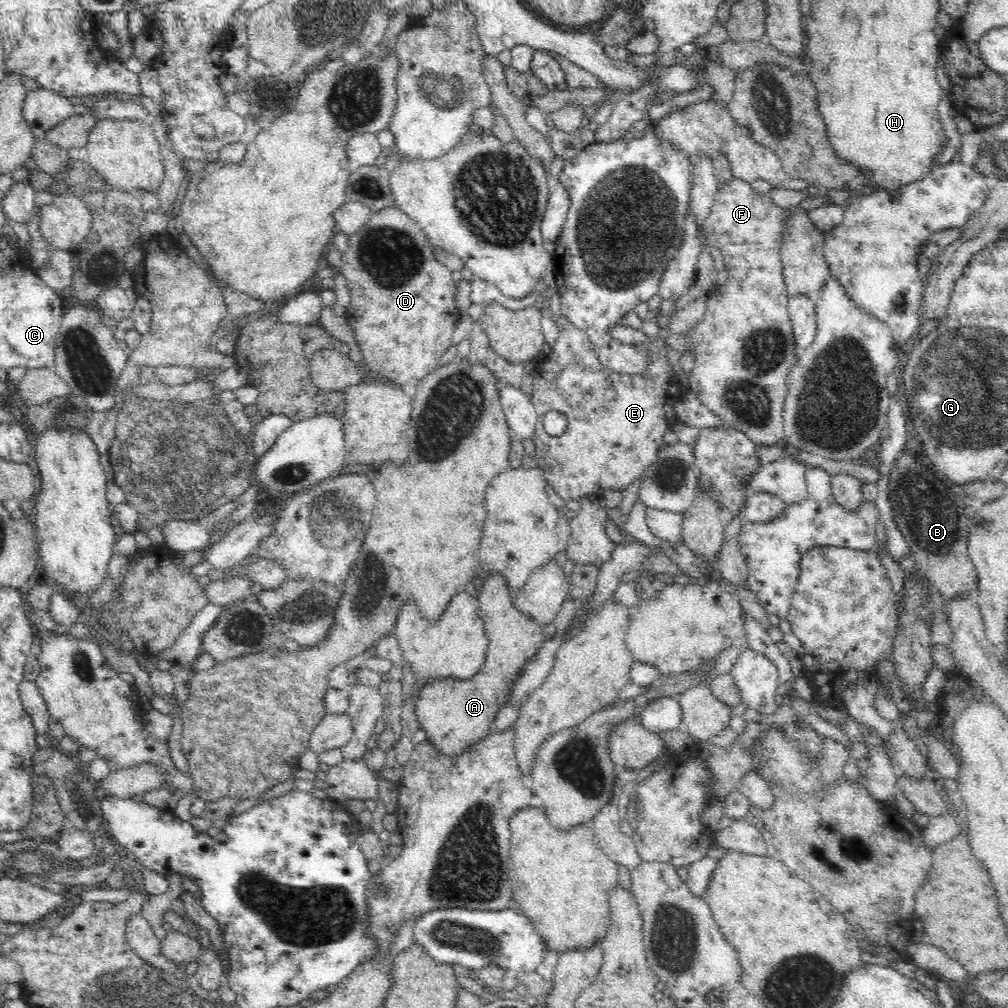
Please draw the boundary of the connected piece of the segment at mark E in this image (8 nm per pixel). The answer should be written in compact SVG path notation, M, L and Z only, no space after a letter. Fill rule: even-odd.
M563 314L550 316L559 330L574 330L574 356L546 355L536 361L531 401L537 411L537 425L531 439L535 444L537 467L564 501L578 501L582 496L608 489L621 492L656 460L664 443L664 432L678 422L674 404L686 388L680 387L671 370L664 338L650 339L642 329L621 323L610 328L610 336L637 346L651 358L642 374L620 374L608 370L598 360L585 332L572 326ZM550 410L567 416L567 429L560 436L551 437L545 431L543 418Z

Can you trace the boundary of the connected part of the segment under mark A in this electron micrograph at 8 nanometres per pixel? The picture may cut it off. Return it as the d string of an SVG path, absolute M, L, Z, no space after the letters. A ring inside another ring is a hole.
M496 574L486 580L480 592L479 614L484 620L489 645L483 668L468 680L434 678L418 690L420 696L414 704L415 713L434 751L450 757L460 756L470 744L489 736L497 710L509 702L508 696L512 692L509 687L514 676L518 676L518 672L538 653L547 639L544 626L514 607L512 595L505 578Z

